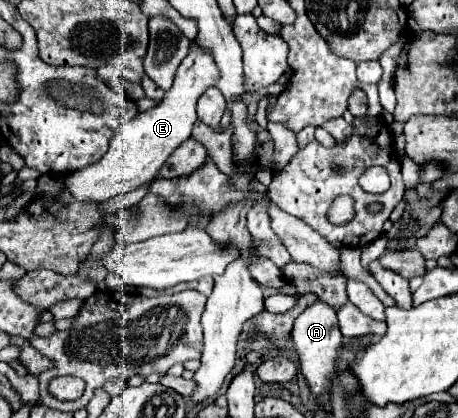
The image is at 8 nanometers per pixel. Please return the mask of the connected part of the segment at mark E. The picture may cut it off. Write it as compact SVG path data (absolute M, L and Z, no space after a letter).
M193 42L187 58L181 62L177 70L171 90L165 92L163 100L155 108L141 112L131 122L123 124L121 132L111 140L109 150L103 154L99 162L75 170L65 178L65 190L69 190L71 196L79 202L105 202L153 180L159 168L171 156L171 152L177 146L181 146L187 138L191 138L191 128L197 122L195 104L199 96L217 82L217 78L219 72L215 62L205 52L199 52L199 46L195 46Z

